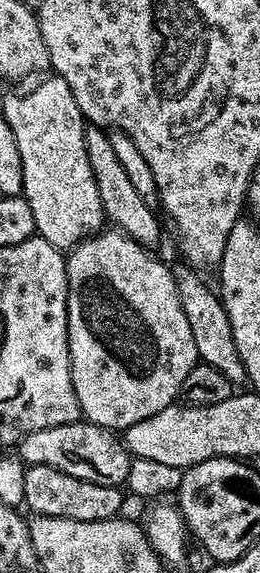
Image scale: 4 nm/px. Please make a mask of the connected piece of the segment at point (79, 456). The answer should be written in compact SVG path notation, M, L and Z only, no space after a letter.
M83 418L72 424L49 426L29 434L19 441L17 456L24 465L53 466L53 470L61 470L61 474L73 474L73 478L81 478L81 482L97 482L97 486L114 488L126 485L133 459L122 439L112 429L102 428Z

